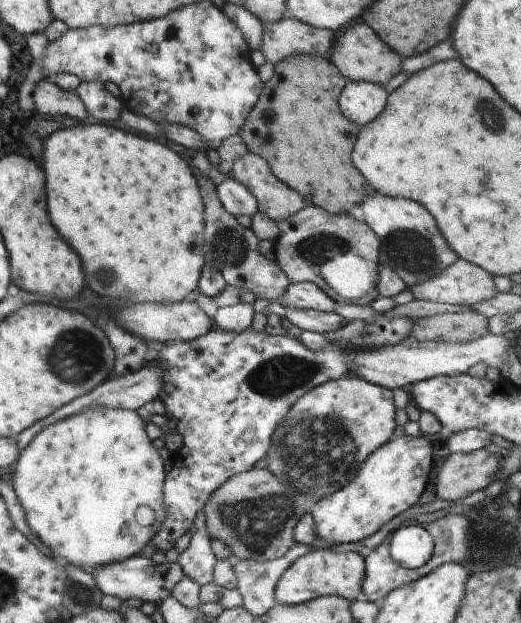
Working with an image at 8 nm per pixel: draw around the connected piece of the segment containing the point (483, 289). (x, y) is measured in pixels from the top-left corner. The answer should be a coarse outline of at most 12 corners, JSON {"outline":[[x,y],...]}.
{"outline":[[463,259],[407,289],[413,299],[467,306],[499,294],[489,272]]}

